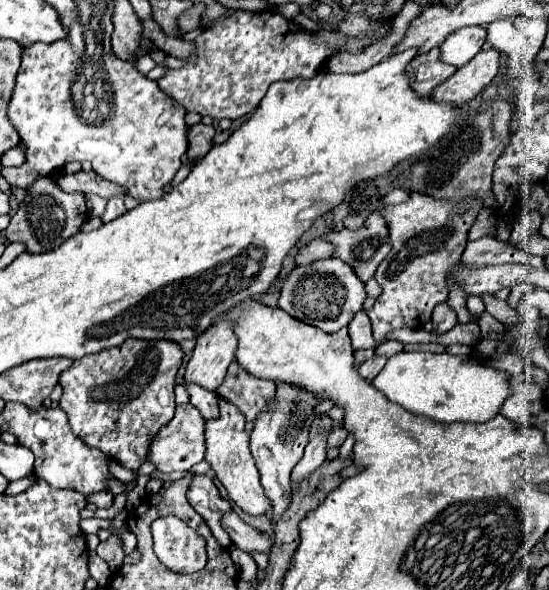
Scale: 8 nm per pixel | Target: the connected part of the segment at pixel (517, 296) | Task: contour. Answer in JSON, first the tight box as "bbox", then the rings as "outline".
{"bbox":[507,283,533,307],"outline":[[[519,283],[519,285],[511,287],[511,293],[509,293],[509,297],[507,297],[507,303],[509,303],[511,307],[517,307],[517,305],[523,301],[523,295],[529,293],[531,289],[533,289],[533,287],[531,287],[529,283]]]}

